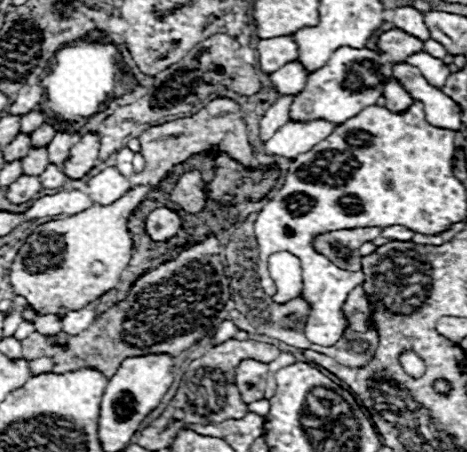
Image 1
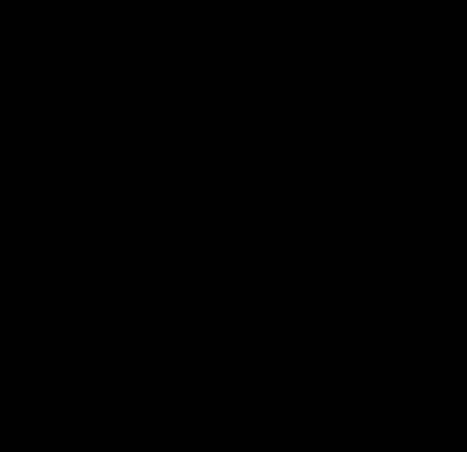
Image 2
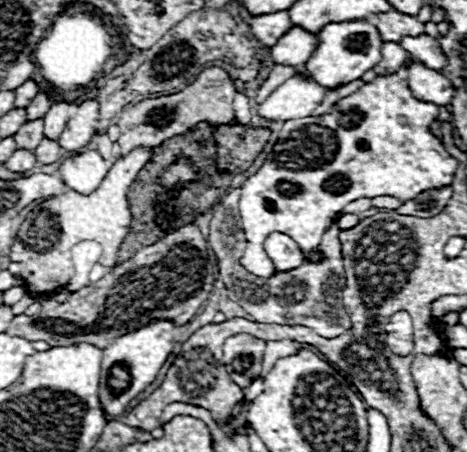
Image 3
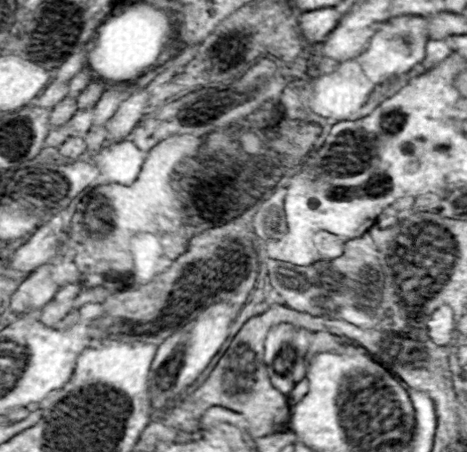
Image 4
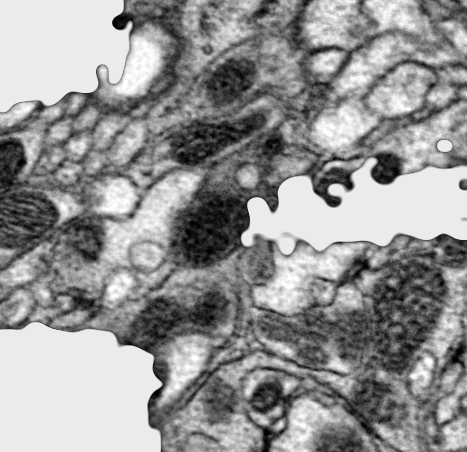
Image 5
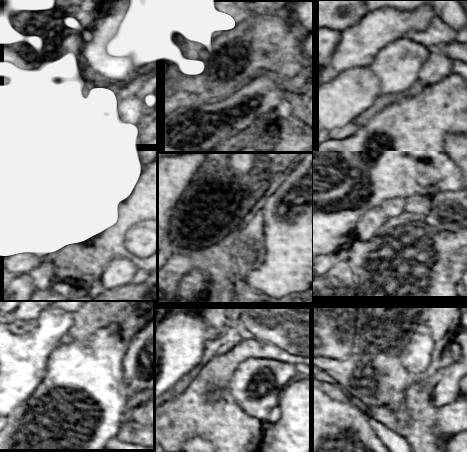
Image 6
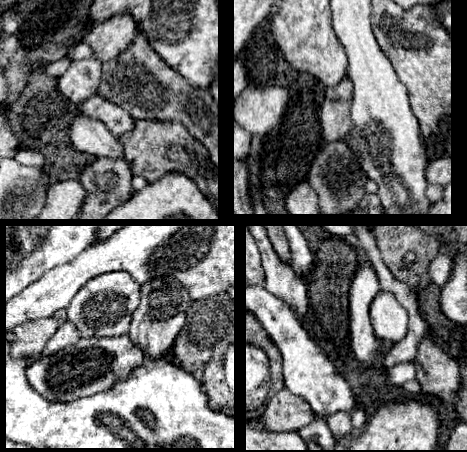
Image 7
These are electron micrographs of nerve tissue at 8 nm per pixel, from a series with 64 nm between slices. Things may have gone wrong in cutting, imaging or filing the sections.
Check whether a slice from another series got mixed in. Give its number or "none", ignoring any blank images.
7

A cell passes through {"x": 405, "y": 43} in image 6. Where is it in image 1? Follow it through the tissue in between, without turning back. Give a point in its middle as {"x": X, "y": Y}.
{"x": 354, "y": 79}

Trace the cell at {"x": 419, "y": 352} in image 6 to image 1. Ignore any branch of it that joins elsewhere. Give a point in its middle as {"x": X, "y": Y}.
{"x": 410, "y": 361}

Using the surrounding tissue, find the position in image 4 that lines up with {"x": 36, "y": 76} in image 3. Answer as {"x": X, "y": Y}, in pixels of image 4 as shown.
{"x": 84, "y": 75}

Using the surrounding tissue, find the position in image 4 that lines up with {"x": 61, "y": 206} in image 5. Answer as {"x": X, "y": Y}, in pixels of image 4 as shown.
{"x": 73, "y": 175}

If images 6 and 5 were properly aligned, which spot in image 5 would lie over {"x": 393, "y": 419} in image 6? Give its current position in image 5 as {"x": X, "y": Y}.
{"x": 393, "y": 435}

